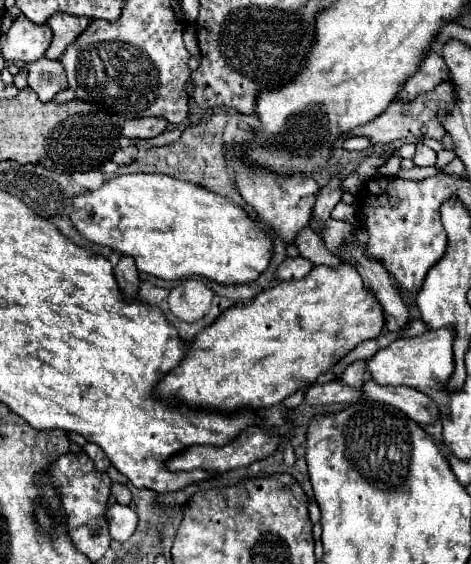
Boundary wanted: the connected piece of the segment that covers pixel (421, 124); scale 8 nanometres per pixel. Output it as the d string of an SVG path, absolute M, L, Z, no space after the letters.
M442 81L440 85L436 85L436 89L424 93L424 95L418 95L412 101L404 101L402 97L396 97L382 115L378 115L376 119L372 119L370 123L366 123L366 125L362 125L358 129L352 129L348 133L348 137L362 135L362 137L368 137L374 145L400 141L400 139L406 139L408 135L424 135L424 137L432 137L432 139L442 139L446 135L446 131L436 121L436 111L438 109L448 111L450 105L454 105L454 87L452 87L452 83Z

